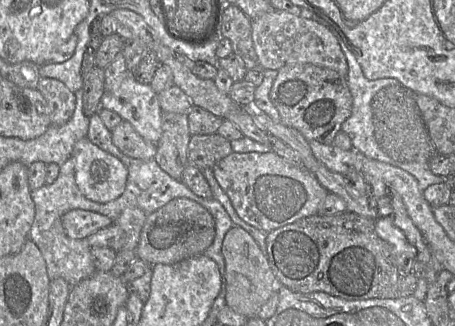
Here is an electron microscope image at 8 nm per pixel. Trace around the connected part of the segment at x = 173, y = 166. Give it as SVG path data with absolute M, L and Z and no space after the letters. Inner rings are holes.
M162 111L162 134L156 144L154 159L174 179L181 180L183 170L189 163L190 137L188 115Z

